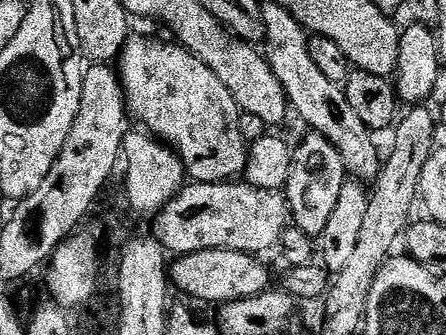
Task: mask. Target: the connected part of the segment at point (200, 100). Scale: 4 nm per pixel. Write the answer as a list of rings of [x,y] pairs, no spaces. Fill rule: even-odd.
[[[145,33],[131,34],[121,49],[119,76],[128,112],[134,118],[137,116],[143,124],[150,125],[145,127],[160,138],[171,142],[176,152],[190,162],[201,163],[201,153],[213,153],[213,149],[221,149],[225,141],[233,141],[233,137],[243,137],[243,127],[241,127],[243,112],[240,106],[233,109],[236,99],[229,101],[231,91],[225,93],[228,88],[223,85],[213,68],[202,57],[176,40],[160,41],[159,38],[148,37]]]

